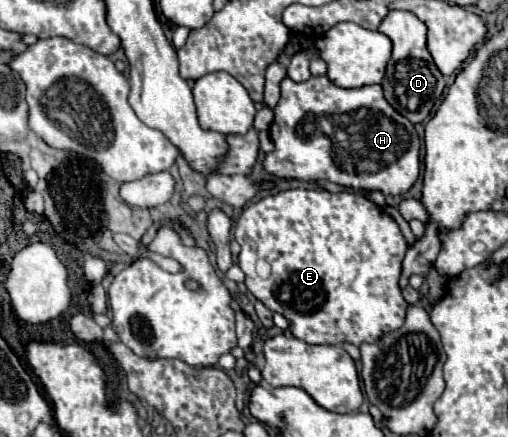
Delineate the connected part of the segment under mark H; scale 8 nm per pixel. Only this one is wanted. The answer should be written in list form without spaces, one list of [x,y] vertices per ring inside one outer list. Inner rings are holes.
[[[289,76],[281,80],[281,98],[275,106],[271,124],[271,140],[275,150],[265,156],[265,168],[277,178],[297,180],[329,180],[339,186],[357,190],[381,192],[385,196],[403,196],[419,178],[419,150],[421,142],[415,126],[389,106],[383,96],[381,84],[361,88],[339,88],[327,76],[311,76],[305,82],[293,82]]]

